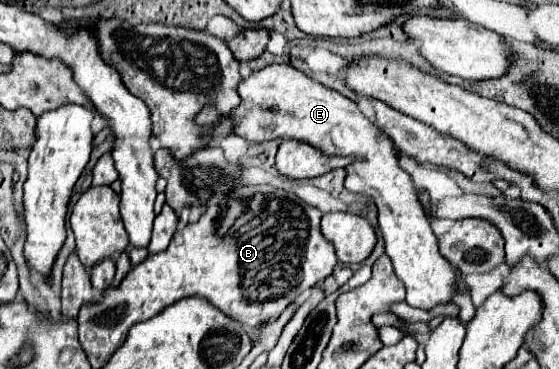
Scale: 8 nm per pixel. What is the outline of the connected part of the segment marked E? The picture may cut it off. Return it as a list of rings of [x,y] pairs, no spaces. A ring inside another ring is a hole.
[[[269,65],[261,71],[251,73],[247,79],[239,83],[239,95],[241,95],[241,105],[233,111],[235,115],[235,135],[247,137],[253,143],[283,137],[283,139],[297,139],[303,143],[309,143],[313,147],[319,147],[327,155],[355,155],[359,157],[351,165],[345,167],[345,187],[351,193],[361,193],[367,195],[375,205],[377,205],[377,219],[379,219],[379,229],[385,241],[385,253],[393,261],[395,275],[403,281],[407,289],[407,303],[419,309],[431,309],[437,303],[451,301],[453,293],[453,283],[455,283],[455,273],[451,269],[451,263],[439,253],[439,243],[437,237],[431,231],[431,225],[425,217],[425,211],[417,199],[417,191],[411,183],[409,173],[399,165],[399,151],[395,149],[395,143],[391,137],[387,137],[369,117],[361,113],[355,101],[347,99],[345,95],[327,89],[325,85],[309,79],[303,75],[299,69],[291,65]]]

